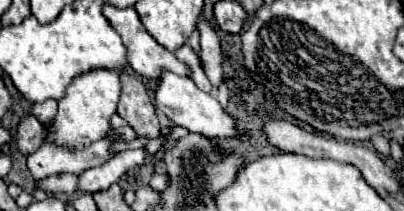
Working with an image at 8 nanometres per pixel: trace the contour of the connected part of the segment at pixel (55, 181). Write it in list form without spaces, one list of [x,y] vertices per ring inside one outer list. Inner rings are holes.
[[[55,174],[39,182],[37,188],[49,190],[53,194],[77,194],[79,192],[79,176],[77,174]]]

